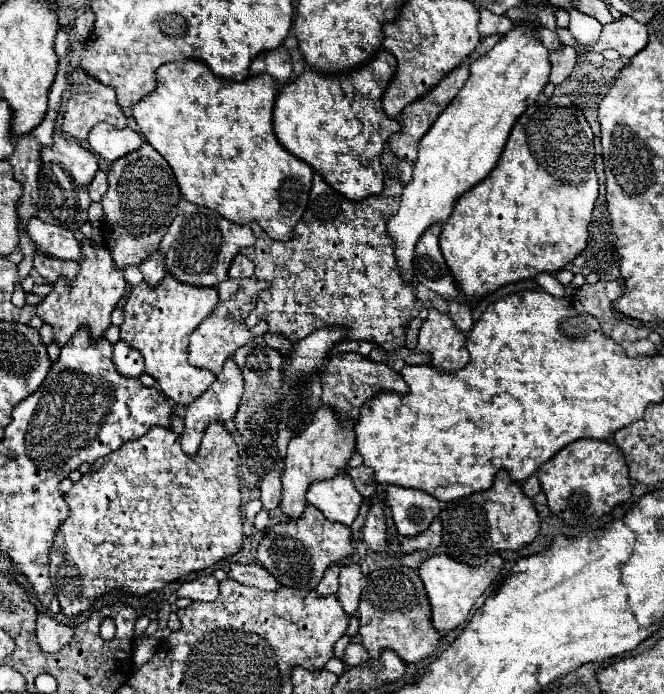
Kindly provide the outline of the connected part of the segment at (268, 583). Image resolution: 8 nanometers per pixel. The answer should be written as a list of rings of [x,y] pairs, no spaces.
[[[226,565],[224,571],[228,573],[230,579],[248,585],[248,587],[256,587],[262,591],[276,591],[280,587],[280,583],[262,567],[262,565]]]

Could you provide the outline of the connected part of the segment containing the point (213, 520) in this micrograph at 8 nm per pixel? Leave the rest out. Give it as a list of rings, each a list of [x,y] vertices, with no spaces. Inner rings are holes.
[[[212,423],[200,443],[200,449],[194,457],[186,455],[180,449],[180,435],[176,435],[170,429],[158,429],[154,427],[152,431],[148,431],[146,435],[142,435],[136,441],[128,441],[124,443],[118,451],[106,455],[104,459],[98,459],[96,463],[92,463],[90,473],[82,475],[82,479],[78,483],[74,483],[74,487],[70,489],[70,493],[66,493],[66,503],[70,507],[70,515],[68,519],[60,525],[56,537],[54,537],[54,545],[50,549],[50,579],[56,591],[56,597],[60,601],[62,613],[72,621],[76,619],[80,613],[88,611],[96,599],[100,599],[102,595],[106,595],[108,591],[126,591],[134,597],[144,597],[146,593],[152,591],[160,591],[164,585],[182,579],[184,575],[190,575],[194,571],[204,571],[206,567],[212,567],[214,563],[220,563],[226,557],[236,555],[242,549],[242,517],[240,517],[240,483],[238,483],[238,475],[236,475],[236,461],[238,461],[238,451],[236,451],[236,443],[232,439],[232,435],[224,429],[222,423]]]

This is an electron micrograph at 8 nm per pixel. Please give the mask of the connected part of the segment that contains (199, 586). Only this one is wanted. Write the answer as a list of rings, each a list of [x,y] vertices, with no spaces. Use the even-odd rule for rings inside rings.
[[[198,575],[196,579],[182,583],[176,591],[178,597],[188,597],[192,601],[216,601],[220,595],[218,579],[212,575]]]

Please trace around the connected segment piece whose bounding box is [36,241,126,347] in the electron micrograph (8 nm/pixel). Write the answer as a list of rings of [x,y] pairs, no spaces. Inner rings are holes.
[[[84,241],[84,253],[86,259],[80,263],[80,273],[76,275],[72,285],[68,287],[68,283],[56,283],[52,293],[44,297],[44,301],[36,307],[36,315],[54,329],[54,343],[58,347],[64,347],[68,339],[84,325],[90,329],[90,337],[94,341],[102,339],[104,331],[110,327],[110,313],[116,309],[126,289],[124,271],[114,269],[108,249]]]

